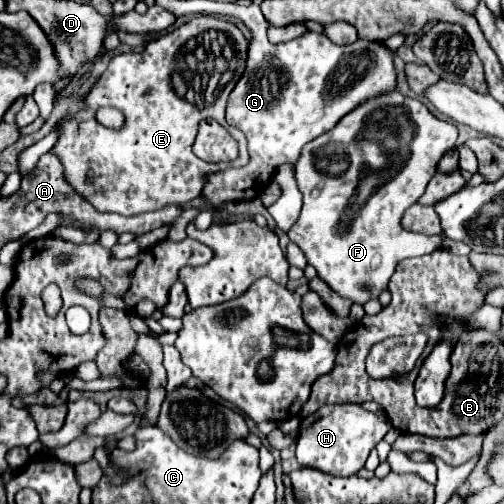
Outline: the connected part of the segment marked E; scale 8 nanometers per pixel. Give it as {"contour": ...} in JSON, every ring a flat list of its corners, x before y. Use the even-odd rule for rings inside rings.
{"contour":[[196,16,174,32,160,36,144,46,142,52,118,54,110,60,106,72,98,78,94,88,84,100,84,108,72,116,62,116,56,122,58,140,52,152,58,156,64,168,64,178,78,196,90,202,98,212,114,212,120,216,136,216,142,212,154,212,168,204,184,206,186,202,200,196,204,174,214,170,226,170,232,166,244,166,248,162,246,136,232,128,232,136,240,146,240,156,234,162,208,164,198,160,192,152,192,142,202,118,214,118,222,126,228,94,244,72,248,40,242,36,236,24,214,16],[112,106,124,114,124,124,120,130,106,128,96,120,98,108]]}

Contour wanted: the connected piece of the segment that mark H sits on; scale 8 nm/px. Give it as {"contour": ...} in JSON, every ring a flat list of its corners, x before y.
{"contour":[[330,404,322,406,314,414,306,416,298,430,296,440,296,460,300,466,310,466,334,476,354,476,358,474,370,450,384,438,392,428,384,414,374,414,358,404]]}

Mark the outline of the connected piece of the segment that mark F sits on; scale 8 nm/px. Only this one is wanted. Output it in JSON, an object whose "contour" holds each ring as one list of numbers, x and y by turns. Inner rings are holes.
{"contour":[[392,92,388,96,380,96,358,106,356,110,346,114,346,118,342,118,342,122,338,122,334,130,304,146,302,156,294,166,294,176,304,204,300,218,288,230,288,236,304,252,308,264,316,268,318,278,322,278,336,294,364,306,368,300,378,298,380,292,388,288,400,260,424,256,440,248,440,236,408,232,400,226,400,218,406,208,416,204,416,200,424,194,426,184,434,176,438,160,456,146,456,140,458,128,452,122,436,118,420,100,406,98,400,92],[382,104,400,104,408,108,412,122,416,124,412,150,406,158,402,158,402,162,394,162,390,154,380,148,378,142,360,136,366,118,382,108],[318,162,346,162,348,166,338,174,330,174,320,172,322,168,316,166],[384,170,386,176,382,176,382,184,372,190,372,194,358,210,348,214,364,178,370,174,382,174]]}

